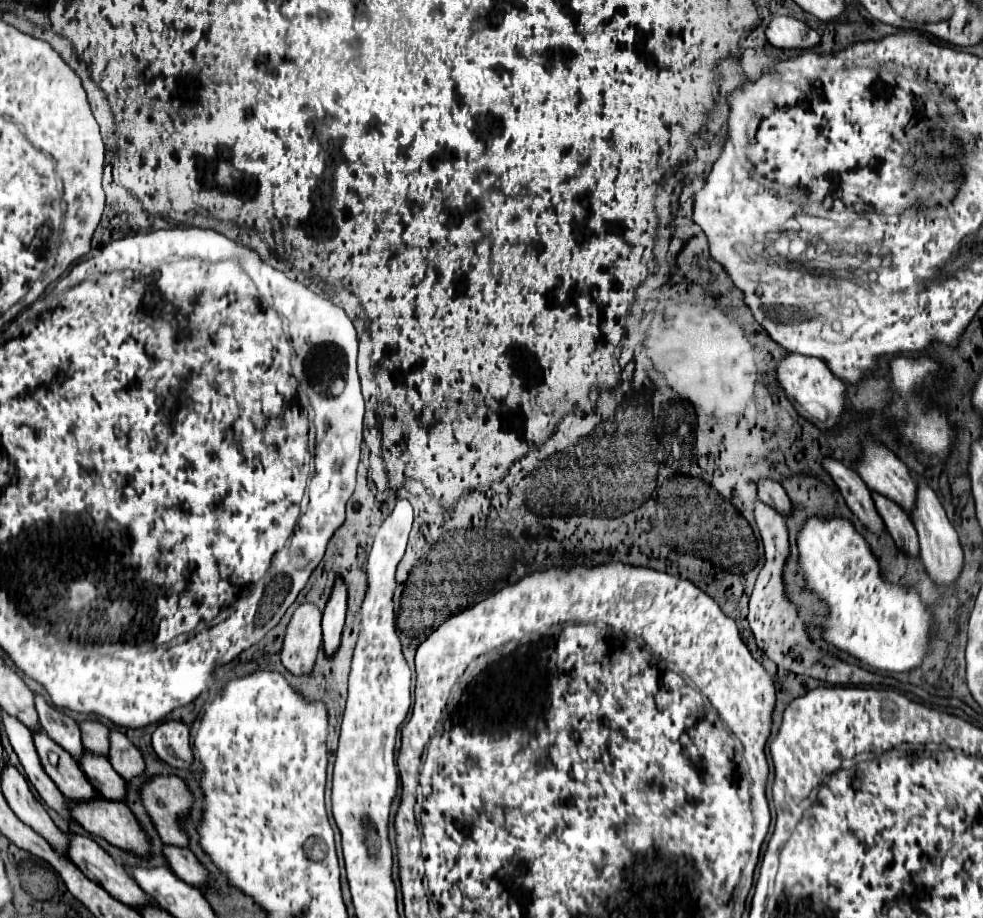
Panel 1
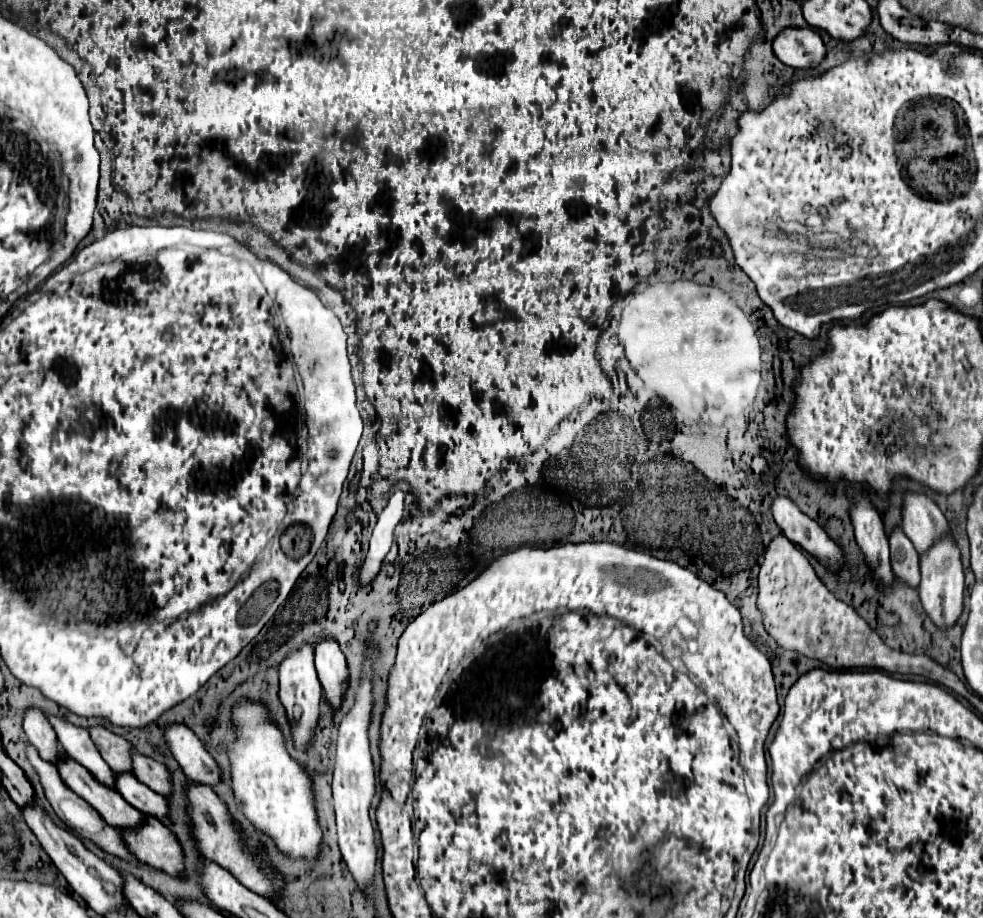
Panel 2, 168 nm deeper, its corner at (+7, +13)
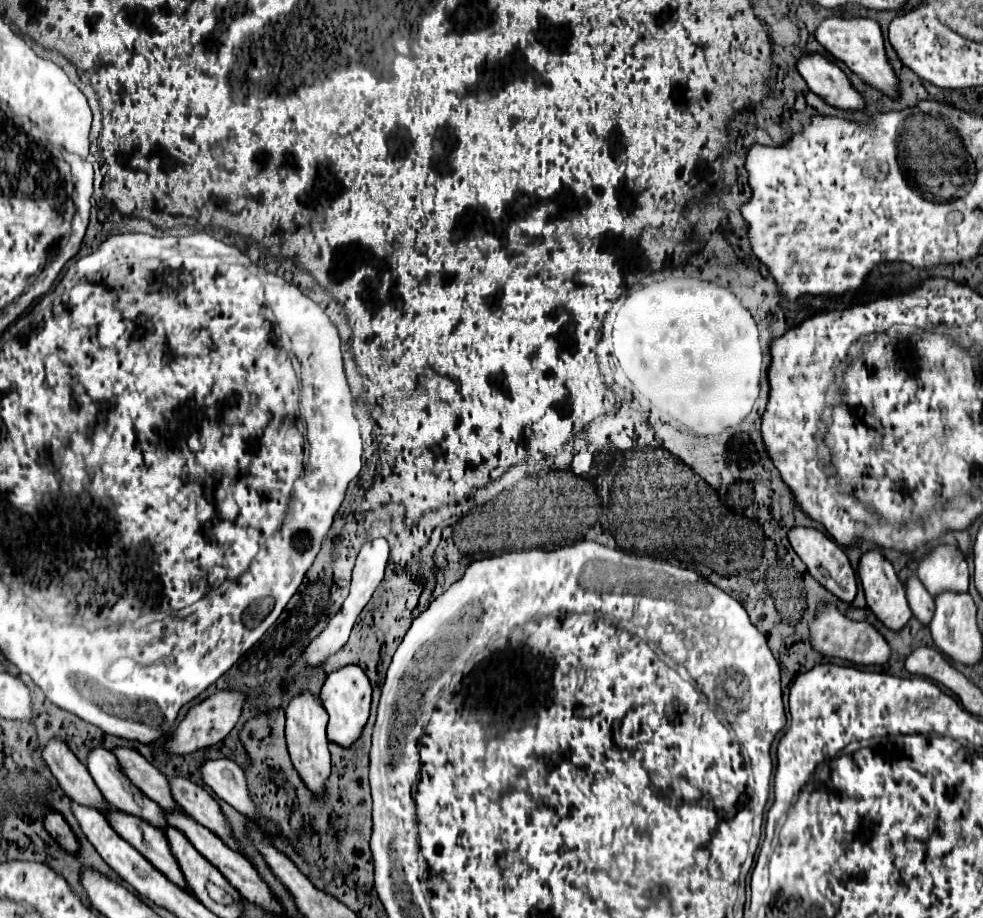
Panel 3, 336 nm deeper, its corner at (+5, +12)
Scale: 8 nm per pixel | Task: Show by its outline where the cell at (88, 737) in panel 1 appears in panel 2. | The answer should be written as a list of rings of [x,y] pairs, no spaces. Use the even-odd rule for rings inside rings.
[[[96,726],[96,728],[90,728],[90,736],[96,744],[96,748],[100,750],[102,758],[110,764],[110,768],[114,772],[132,772],[132,748],[130,748],[130,742],[122,736],[116,736],[114,732],[102,728],[102,726]]]

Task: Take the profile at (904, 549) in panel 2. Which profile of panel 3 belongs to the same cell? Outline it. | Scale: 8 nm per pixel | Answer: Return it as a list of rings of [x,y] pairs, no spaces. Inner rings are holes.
[[[910,575],[906,579],[906,599],[910,603],[910,609],[914,617],[918,617],[924,625],[930,623],[930,617],[934,613],[934,599],[932,595],[924,589],[920,579],[916,575]]]

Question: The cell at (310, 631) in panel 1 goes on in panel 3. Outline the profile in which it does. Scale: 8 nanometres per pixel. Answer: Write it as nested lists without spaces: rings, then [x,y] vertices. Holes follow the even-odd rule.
[[[302,691],[290,699],[290,703],[286,707],[288,753],[292,757],[296,771],[304,779],[304,783],[318,795],[322,793],[324,781],[330,775],[330,753],[328,753],[328,739],[326,739],[326,723],[328,723],[328,713],[314,693]]]

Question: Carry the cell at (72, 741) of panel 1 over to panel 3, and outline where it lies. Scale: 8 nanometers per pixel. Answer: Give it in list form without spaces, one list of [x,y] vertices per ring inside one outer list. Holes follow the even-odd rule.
[[[102,747],[90,749],[90,751],[88,751],[86,767],[88,767],[88,773],[92,775],[92,779],[96,781],[98,789],[102,791],[104,799],[106,799],[112,807],[116,807],[116,809],[120,809],[120,811],[124,811],[124,813],[128,813],[128,815],[142,817],[142,819],[146,819],[150,825],[160,827],[162,831],[168,827],[168,823],[164,821],[162,809],[160,809],[154,801],[150,801],[144,793],[140,793],[140,789],[136,789],[136,787],[130,783],[130,779],[128,779],[128,777],[124,775],[124,771],[122,771],[118,759],[116,759],[108,749],[102,749]]]

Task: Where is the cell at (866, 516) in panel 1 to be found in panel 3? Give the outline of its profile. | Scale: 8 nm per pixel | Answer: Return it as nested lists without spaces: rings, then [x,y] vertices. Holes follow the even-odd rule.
[[[870,549],[870,551],[864,551],[862,553],[862,559],[858,563],[858,577],[862,581],[862,587],[864,587],[864,593],[866,593],[866,601],[868,601],[868,607],[874,611],[874,615],[890,629],[898,631],[902,629],[908,619],[912,617],[912,611],[908,607],[908,601],[906,601],[906,595],[904,595],[904,585],[902,581],[898,579],[892,563],[878,551],[878,549]]]

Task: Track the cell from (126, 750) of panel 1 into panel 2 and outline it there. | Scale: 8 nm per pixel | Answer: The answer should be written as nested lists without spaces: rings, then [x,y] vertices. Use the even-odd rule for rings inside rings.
[[[136,750],[132,752],[132,764],[134,764],[134,776],[144,782],[148,788],[152,788],[154,792],[162,794],[162,796],[170,796],[174,790],[172,784],[172,776],[168,772],[168,768],[162,762],[156,762],[148,756],[138,754]]]

